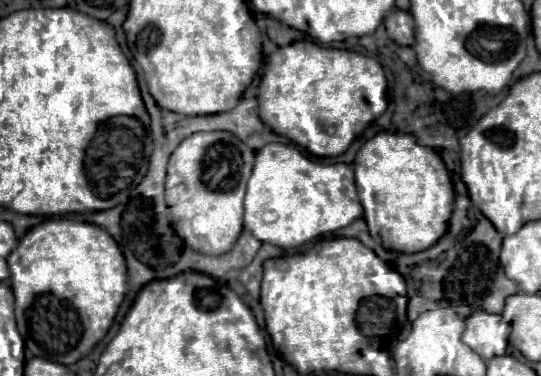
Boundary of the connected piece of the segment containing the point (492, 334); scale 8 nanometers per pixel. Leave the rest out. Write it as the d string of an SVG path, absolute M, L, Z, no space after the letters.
M478 310L466 318L462 342L468 344L480 358L490 360L506 352L508 334L508 324L500 314L488 314L484 310Z

